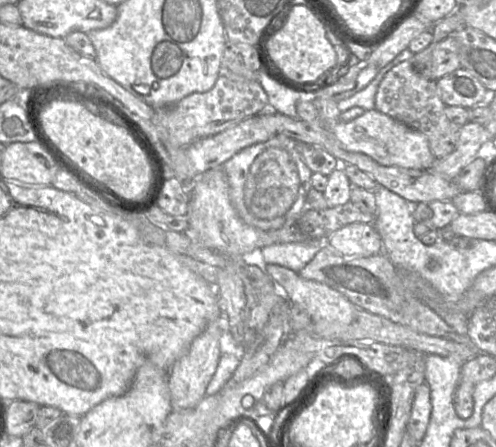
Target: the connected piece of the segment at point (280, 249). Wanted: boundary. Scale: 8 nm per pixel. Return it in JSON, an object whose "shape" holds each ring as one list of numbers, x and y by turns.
{"shape":[[317,240,276,243,263,247,261,252,266,264,277,264,298,273,314,258,322,243]]}

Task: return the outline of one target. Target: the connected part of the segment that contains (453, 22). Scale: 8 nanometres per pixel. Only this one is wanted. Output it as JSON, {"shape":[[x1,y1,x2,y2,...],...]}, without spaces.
{"shape":[[457,8,450,15,430,26,427,30,432,32,432,42,421,52,388,71,379,84,375,96,376,110,420,131,427,137,435,159,446,157,455,150,461,126,451,122,445,114,446,105,440,99,437,81,433,79,432,53,438,42,465,26,467,26,465,20]]}

